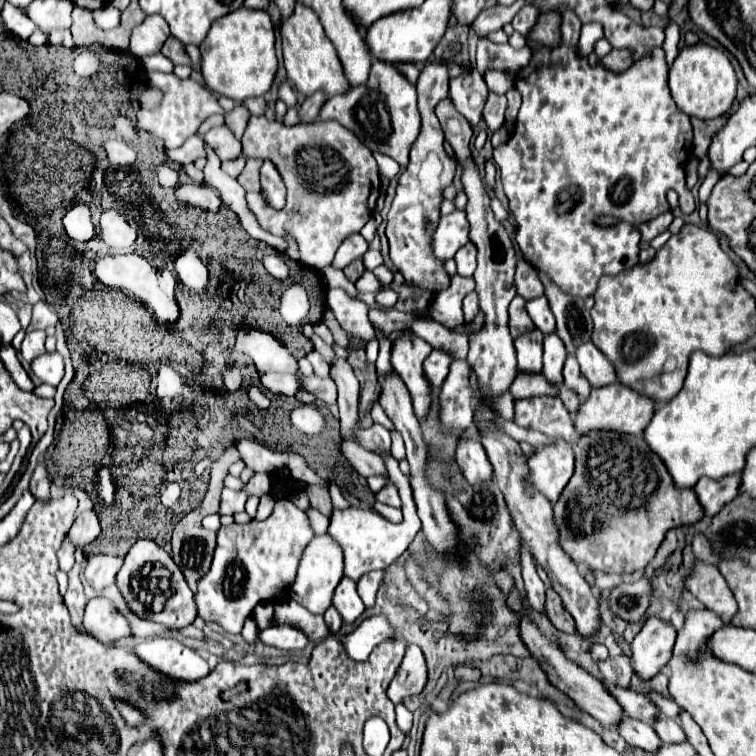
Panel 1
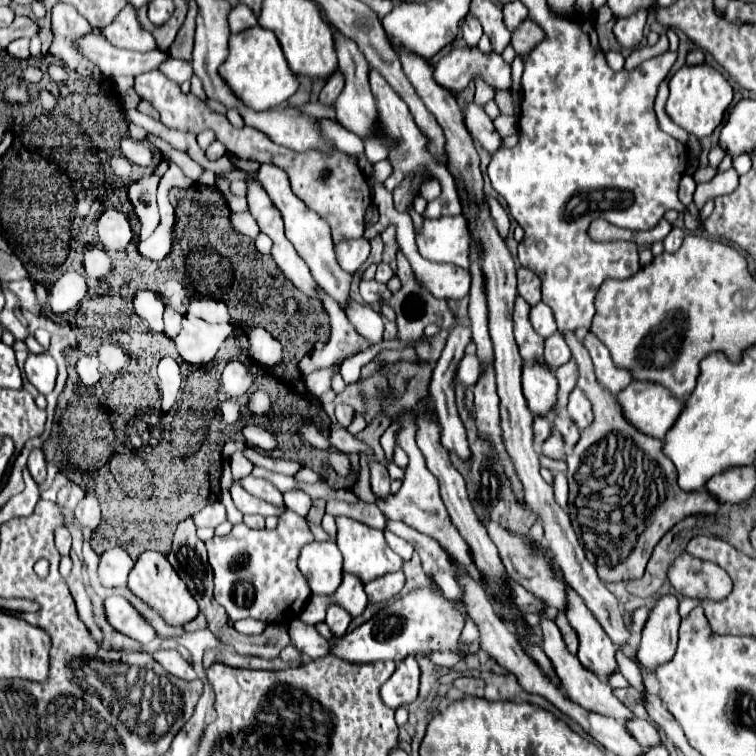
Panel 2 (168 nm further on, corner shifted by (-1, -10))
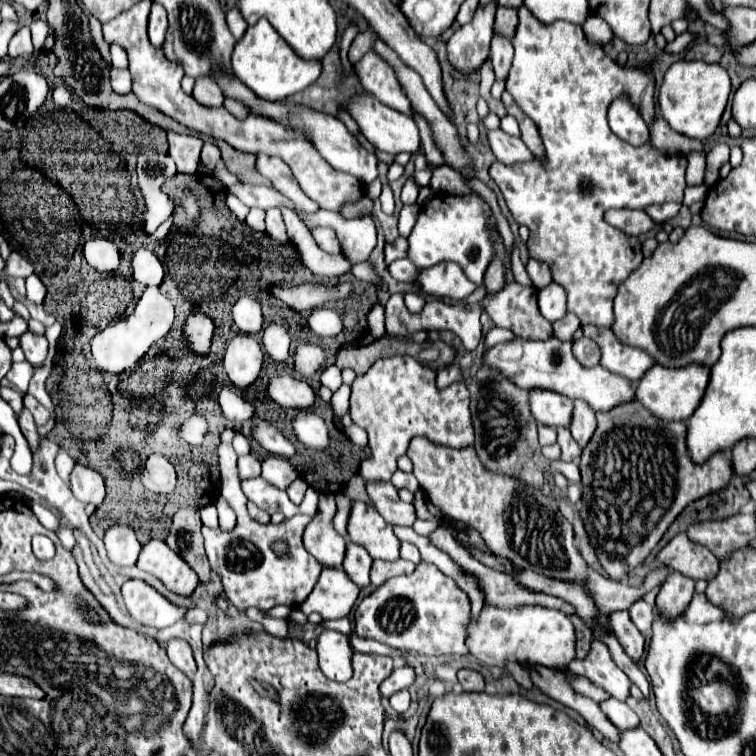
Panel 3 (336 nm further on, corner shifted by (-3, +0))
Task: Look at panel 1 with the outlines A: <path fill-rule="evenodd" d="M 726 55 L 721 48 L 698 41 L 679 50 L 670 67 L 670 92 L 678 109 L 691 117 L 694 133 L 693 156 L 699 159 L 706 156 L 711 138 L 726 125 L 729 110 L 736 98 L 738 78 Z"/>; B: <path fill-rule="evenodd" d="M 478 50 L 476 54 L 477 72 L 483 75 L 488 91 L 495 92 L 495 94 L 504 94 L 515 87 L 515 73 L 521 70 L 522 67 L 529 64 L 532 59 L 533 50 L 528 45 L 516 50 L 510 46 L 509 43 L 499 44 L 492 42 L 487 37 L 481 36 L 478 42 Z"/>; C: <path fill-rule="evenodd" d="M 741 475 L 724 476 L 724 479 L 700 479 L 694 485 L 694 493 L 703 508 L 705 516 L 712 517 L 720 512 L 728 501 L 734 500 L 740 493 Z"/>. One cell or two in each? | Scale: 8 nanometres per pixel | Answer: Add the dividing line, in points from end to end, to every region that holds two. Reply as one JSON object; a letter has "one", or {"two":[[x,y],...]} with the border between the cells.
{"A":{"two":[[728,113],[725,112],[716,117],[706,119],[701,119],[697,116],[691,117]]},"B":{"two":[[482,74],[490,68],[507,69],[513,74]]},"C":"one"}

